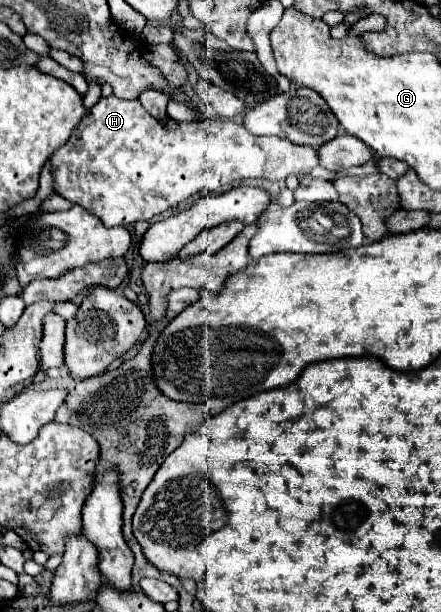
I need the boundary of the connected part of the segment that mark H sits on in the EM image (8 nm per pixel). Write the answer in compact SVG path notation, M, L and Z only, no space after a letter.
M114 94L102 96L96 106L78 122L72 136L50 156L54 176L54 192L62 198L82 206L102 220L106 228L128 226L138 220L150 222L164 210L184 202L188 196L208 188L210 192L238 180L266 178L286 180L286 176L304 176L318 164L316 148L304 148L280 136L252 136L236 120L200 120L180 122L178 128L166 130L154 116L150 116L140 100L122 100Z

